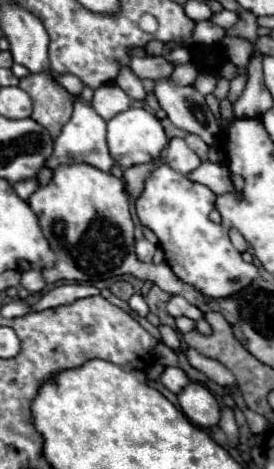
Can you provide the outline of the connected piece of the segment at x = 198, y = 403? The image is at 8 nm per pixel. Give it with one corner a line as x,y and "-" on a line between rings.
191,382
177,396
183,414
201,428
213,428
221,420
221,406
217,398
199,382

